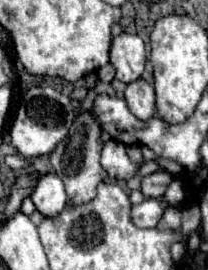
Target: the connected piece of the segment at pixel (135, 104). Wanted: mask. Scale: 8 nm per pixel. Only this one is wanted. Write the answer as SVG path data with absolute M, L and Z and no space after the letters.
M135 79L125 85L125 101L131 109L131 113L139 119L155 117L155 91L153 85L145 79Z

